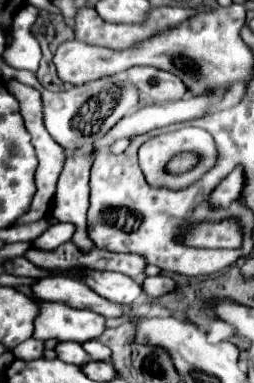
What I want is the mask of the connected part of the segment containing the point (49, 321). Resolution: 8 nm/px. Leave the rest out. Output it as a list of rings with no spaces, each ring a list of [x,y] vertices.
[[[18,286],[17,289],[31,300],[37,302],[39,314],[35,318],[35,332],[33,338],[47,340],[55,338],[59,342],[73,340],[73,342],[87,342],[95,340],[105,330],[105,318],[91,312],[91,310],[77,310],[65,306],[63,302],[47,302],[33,296],[29,286]]]

